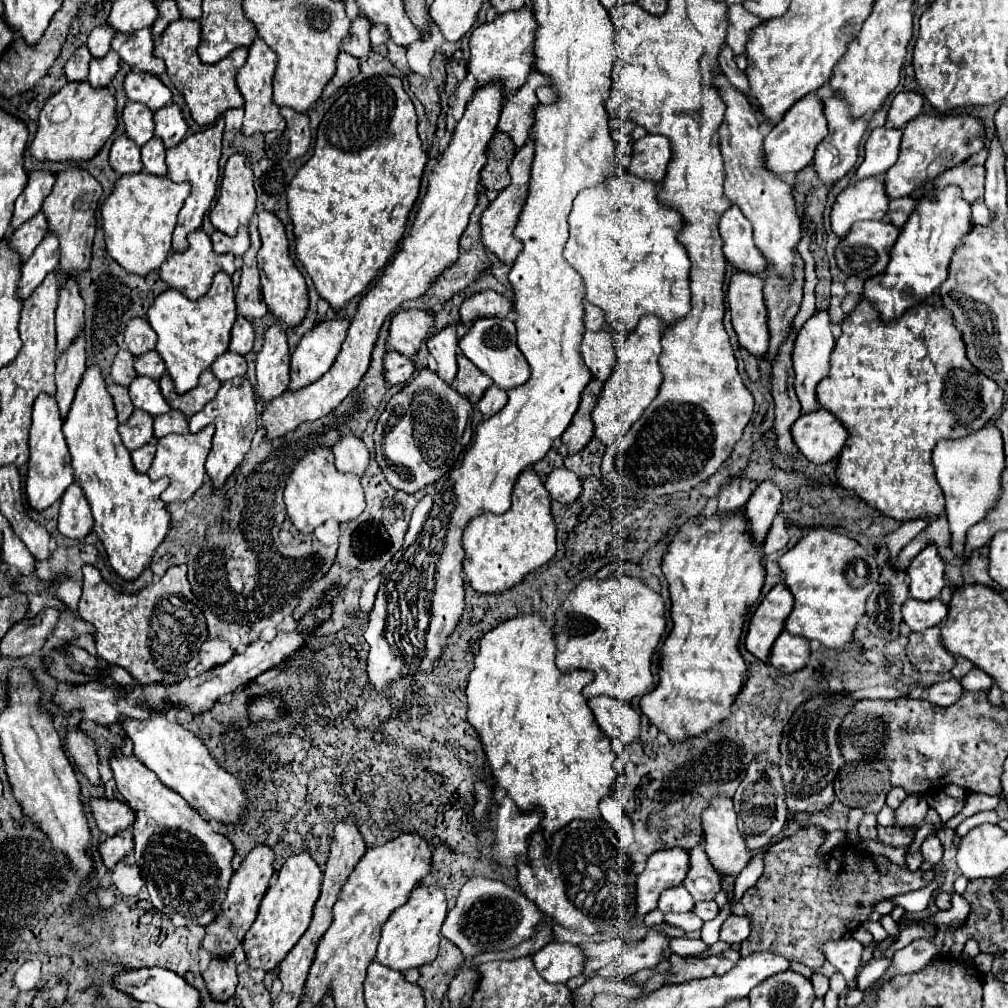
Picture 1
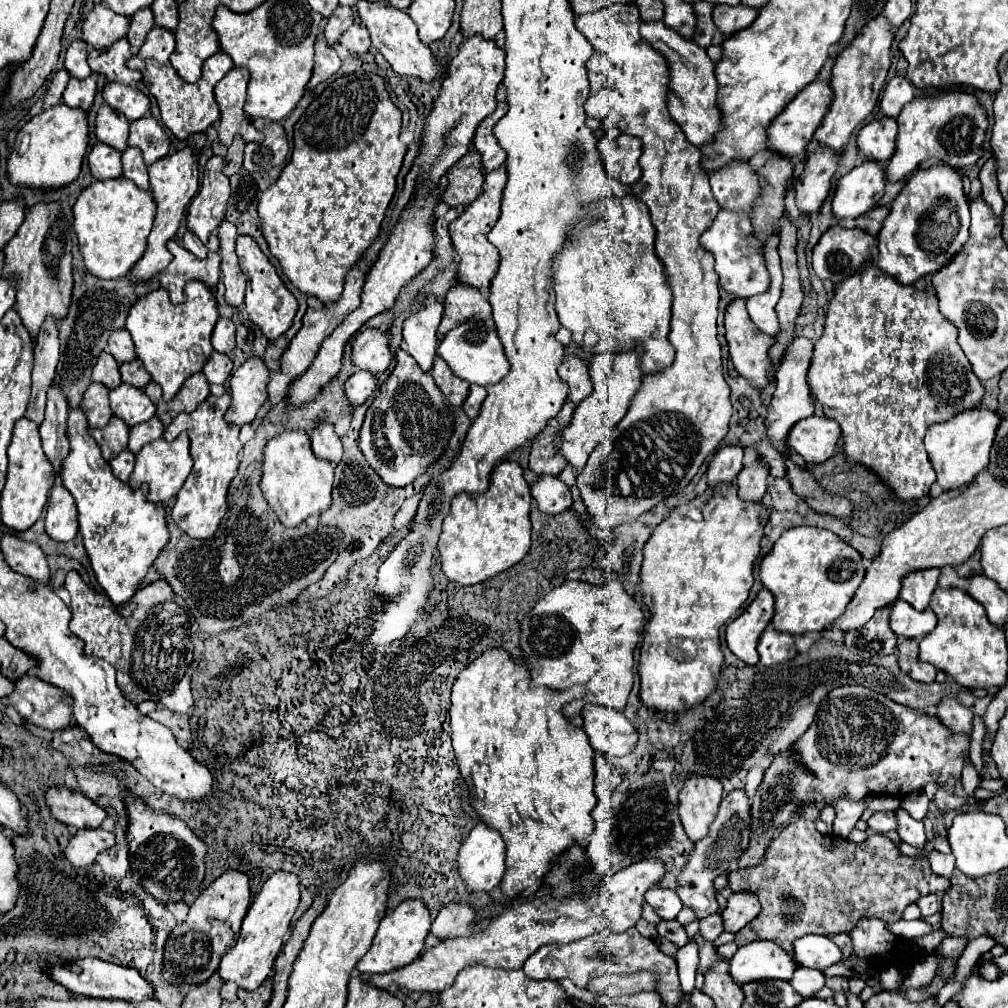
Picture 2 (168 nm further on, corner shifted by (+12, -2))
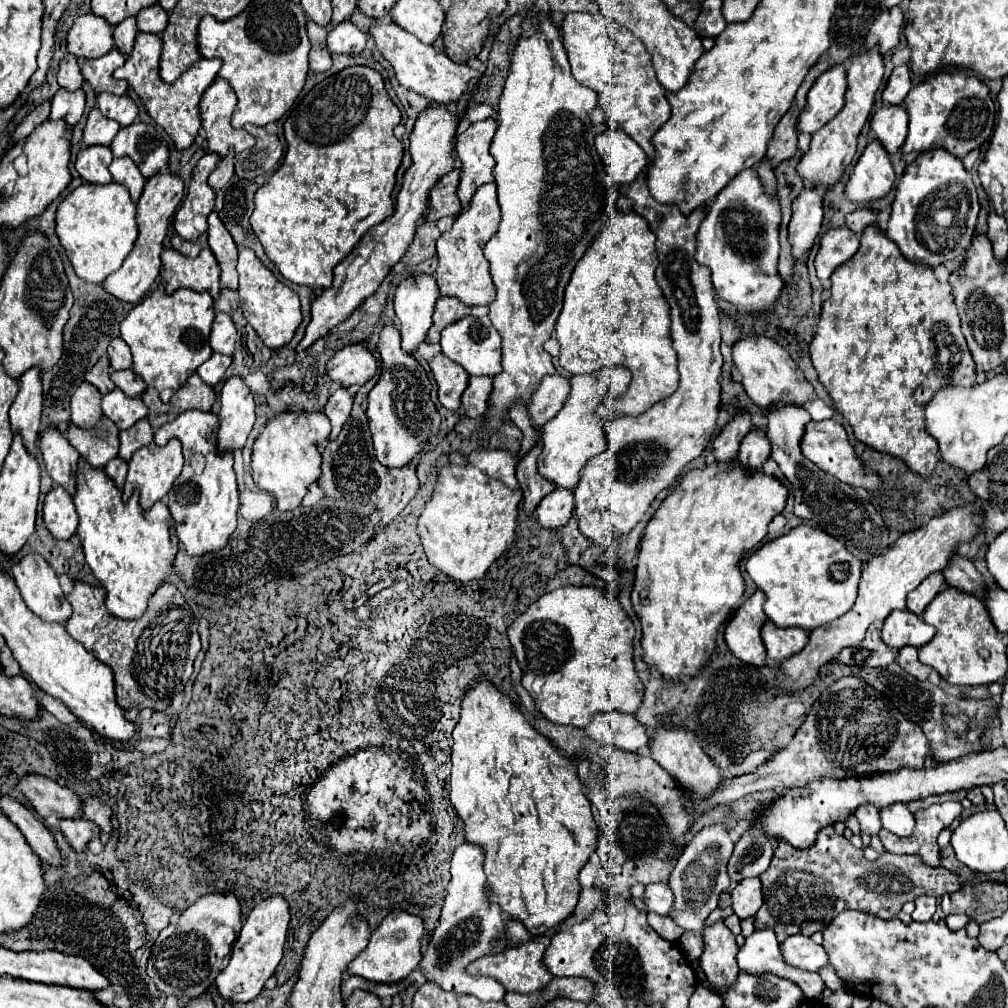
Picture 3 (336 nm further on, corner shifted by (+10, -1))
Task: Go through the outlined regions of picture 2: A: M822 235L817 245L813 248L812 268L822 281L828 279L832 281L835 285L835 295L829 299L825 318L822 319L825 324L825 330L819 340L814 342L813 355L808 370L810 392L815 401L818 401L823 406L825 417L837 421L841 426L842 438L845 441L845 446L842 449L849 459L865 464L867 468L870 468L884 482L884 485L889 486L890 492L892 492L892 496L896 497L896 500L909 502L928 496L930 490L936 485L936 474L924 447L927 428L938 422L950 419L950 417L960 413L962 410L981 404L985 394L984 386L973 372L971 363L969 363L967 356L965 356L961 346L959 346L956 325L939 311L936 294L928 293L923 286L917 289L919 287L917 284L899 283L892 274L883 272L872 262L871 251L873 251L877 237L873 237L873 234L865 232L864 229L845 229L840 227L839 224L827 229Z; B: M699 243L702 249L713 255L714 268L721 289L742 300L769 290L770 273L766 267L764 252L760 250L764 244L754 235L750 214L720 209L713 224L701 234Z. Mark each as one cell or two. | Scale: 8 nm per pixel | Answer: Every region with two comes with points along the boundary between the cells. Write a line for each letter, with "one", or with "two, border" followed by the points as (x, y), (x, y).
A: two, border (871, 262), (864, 263), (851, 276), (841, 280), (835, 286)
B: one

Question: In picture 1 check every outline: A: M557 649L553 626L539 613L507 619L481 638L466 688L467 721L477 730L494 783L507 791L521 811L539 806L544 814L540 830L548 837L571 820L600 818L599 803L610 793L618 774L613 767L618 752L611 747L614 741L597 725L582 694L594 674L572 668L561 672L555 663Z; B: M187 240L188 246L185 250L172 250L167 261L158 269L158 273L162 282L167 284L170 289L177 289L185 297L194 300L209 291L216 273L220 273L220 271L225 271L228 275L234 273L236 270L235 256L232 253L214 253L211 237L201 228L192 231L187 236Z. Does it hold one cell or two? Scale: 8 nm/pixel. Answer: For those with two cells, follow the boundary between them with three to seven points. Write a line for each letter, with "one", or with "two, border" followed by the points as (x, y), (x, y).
A: one
B: one

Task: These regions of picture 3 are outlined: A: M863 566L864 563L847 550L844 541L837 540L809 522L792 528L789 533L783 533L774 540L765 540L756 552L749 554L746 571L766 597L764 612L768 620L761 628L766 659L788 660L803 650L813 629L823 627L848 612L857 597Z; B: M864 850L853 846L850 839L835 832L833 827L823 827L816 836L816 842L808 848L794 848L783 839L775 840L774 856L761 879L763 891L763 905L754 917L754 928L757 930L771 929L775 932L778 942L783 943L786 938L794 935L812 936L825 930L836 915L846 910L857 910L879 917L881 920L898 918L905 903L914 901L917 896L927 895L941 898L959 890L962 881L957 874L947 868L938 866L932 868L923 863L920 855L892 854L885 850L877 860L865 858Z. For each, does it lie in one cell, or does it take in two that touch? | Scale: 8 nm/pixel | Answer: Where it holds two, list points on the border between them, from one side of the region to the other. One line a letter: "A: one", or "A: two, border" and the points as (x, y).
A: two, border (768, 620), (780, 627), (802, 627), (809, 632)
B: one

